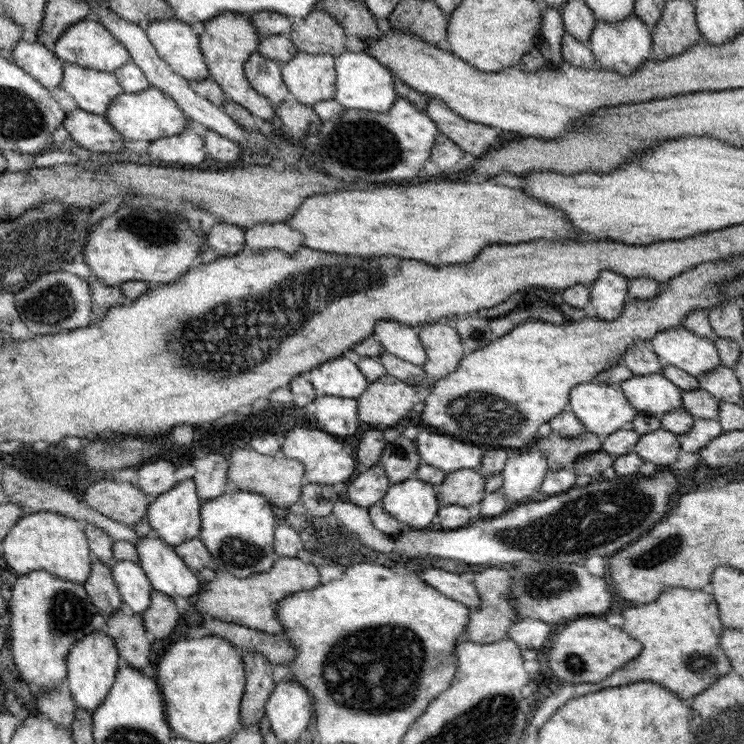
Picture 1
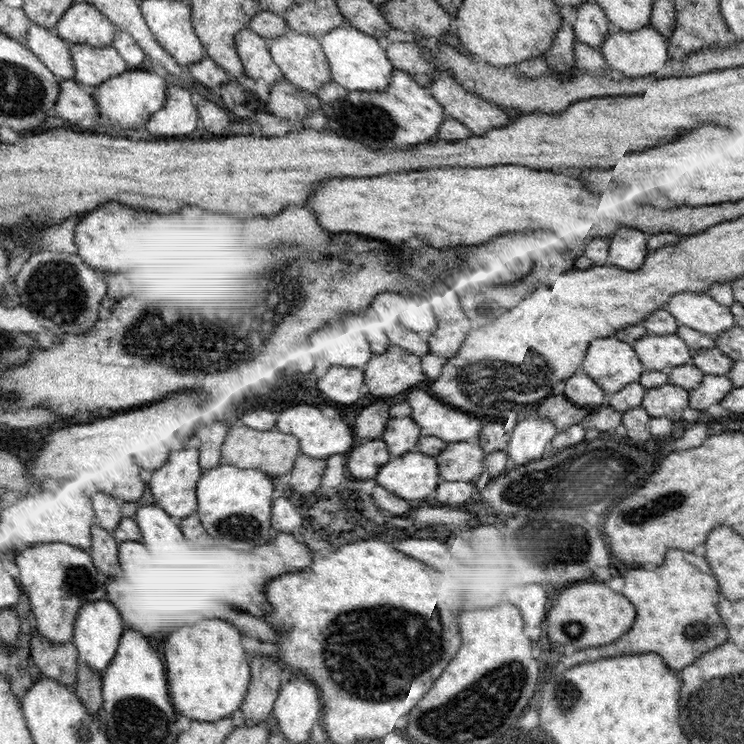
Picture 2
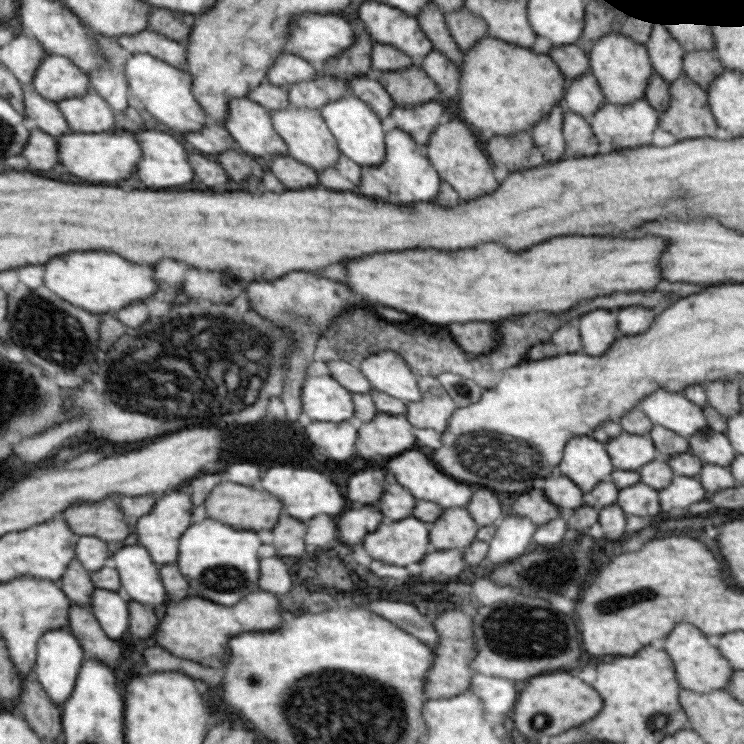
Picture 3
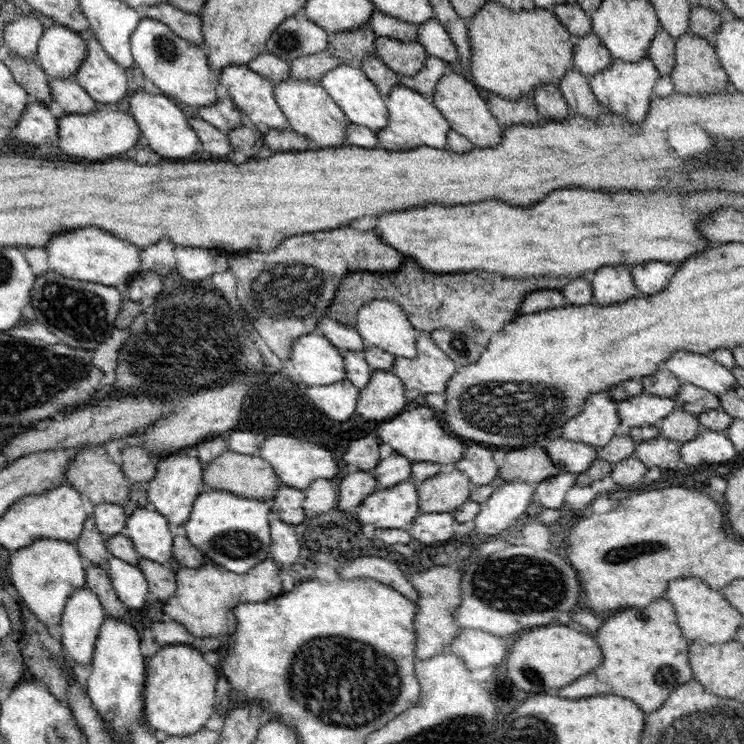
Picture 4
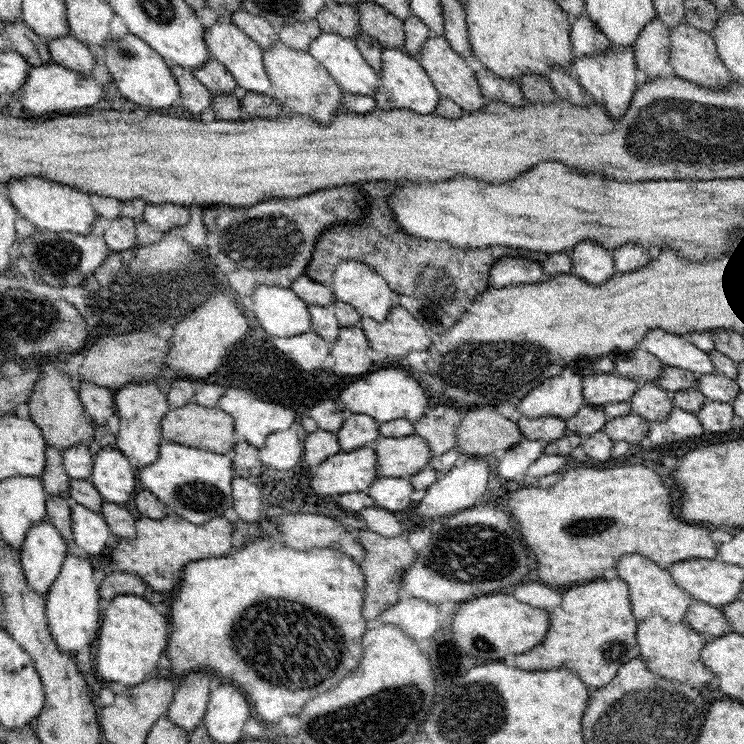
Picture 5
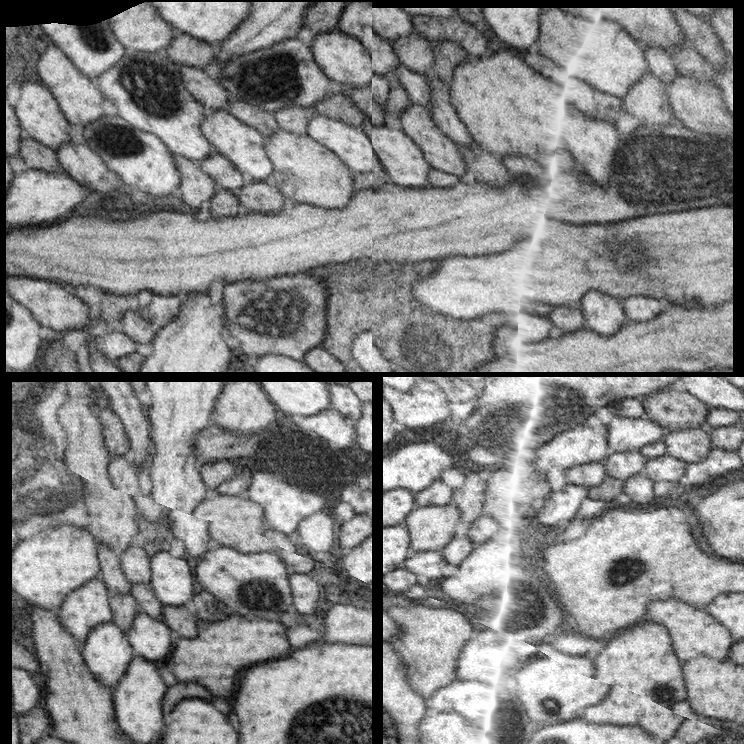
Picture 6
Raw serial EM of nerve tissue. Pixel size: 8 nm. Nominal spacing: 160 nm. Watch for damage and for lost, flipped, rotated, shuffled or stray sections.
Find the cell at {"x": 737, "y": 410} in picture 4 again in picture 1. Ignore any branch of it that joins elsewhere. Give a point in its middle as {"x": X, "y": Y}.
{"x": 723, "y": 383}

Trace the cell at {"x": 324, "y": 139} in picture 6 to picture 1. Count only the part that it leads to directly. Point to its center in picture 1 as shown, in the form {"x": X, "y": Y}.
{"x": 363, "y": 83}

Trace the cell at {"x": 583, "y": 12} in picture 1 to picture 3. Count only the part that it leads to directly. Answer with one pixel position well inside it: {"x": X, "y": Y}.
{"x": 585, "y": 98}

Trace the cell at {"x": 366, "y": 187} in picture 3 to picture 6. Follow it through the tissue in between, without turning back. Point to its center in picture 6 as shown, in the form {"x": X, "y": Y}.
{"x": 404, "y": 160}

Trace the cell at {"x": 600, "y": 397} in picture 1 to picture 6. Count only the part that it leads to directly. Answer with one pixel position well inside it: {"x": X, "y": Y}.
{"x": 589, "y": 443}

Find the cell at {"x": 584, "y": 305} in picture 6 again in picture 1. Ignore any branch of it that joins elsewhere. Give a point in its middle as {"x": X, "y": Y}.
{"x": 610, "y": 293}

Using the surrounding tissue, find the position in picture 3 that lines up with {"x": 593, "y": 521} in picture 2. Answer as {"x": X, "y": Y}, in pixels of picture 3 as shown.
{"x": 574, "y": 612}

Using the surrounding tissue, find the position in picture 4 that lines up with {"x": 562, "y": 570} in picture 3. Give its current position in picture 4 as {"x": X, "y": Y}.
{"x": 570, "y": 523}

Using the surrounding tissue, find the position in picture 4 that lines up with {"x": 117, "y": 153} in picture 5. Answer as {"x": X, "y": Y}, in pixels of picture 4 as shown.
{"x": 136, "y": 203}

